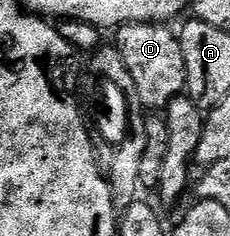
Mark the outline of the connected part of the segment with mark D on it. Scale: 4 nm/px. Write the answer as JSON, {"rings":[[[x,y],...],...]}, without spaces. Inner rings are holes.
{"rings":[[[135,23],[120,26],[115,33],[117,36],[115,47],[127,71],[131,71],[131,80],[135,83],[139,103],[146,111],[163,111],[171,103],[171,99],[185,93],[187,63],[183,63],[181,38],[169,28],[170,26],[165,23],[156,25]]]}

